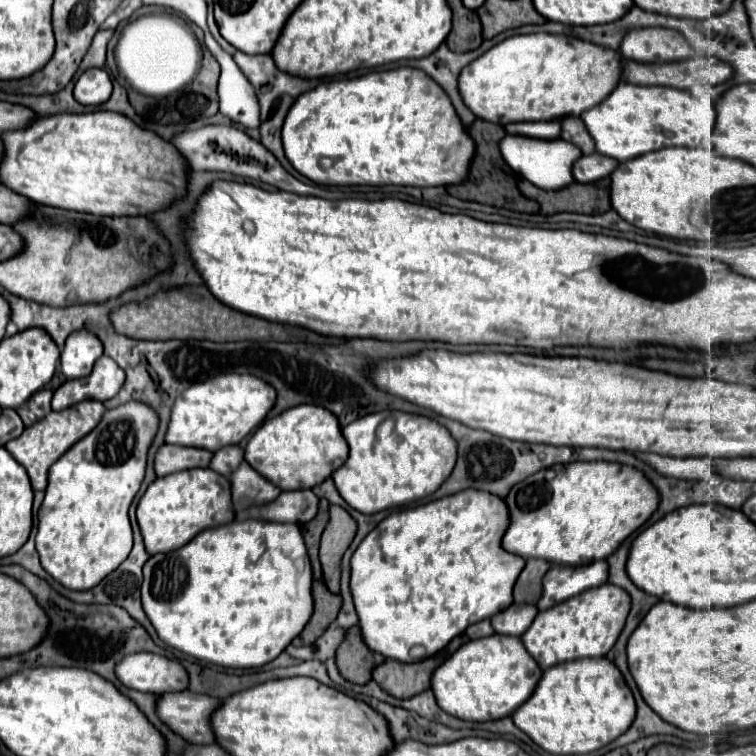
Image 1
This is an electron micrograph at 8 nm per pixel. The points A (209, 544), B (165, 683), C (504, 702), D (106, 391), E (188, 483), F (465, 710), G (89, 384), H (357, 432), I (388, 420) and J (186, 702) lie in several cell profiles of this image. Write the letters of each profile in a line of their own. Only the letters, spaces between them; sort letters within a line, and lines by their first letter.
A
B
C F
D G
E
H I
J

